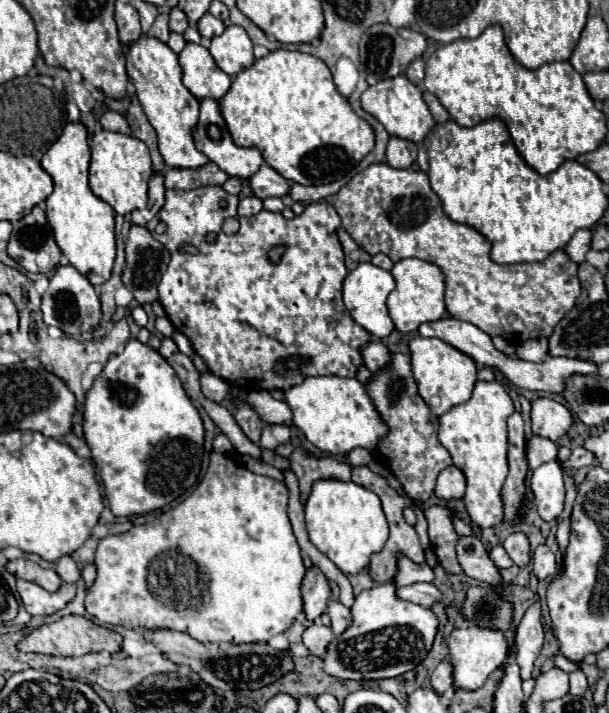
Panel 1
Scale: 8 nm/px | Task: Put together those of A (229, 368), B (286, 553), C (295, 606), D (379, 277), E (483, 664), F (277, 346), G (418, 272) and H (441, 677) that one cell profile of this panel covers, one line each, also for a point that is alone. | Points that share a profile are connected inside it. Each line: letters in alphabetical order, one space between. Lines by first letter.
A F
B C
D
E
G
H

